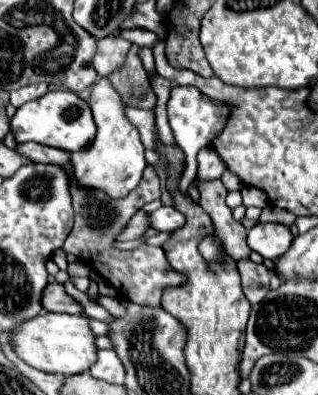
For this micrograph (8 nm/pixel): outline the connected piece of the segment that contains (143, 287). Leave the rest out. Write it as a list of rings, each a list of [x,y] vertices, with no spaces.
[[[153,166],[145,168],[141,184],[121,202],[113,202],[111,198],[103,198],[105,194],[81,194],[77,186],[73,186],[71,178],[71,196],[73,196],[73,210],[75,210],[75,226],[71,234],[67,236],[63,250],[67,254],[75,254],[81,262],[89,264],[101,278],[105,278],[113,288],[129,298],[131,302],[143,304],[143,306],[159,306],[161,304],[161,292],[169,284],[181,284],[185,282],[183,274],[177,274],[175,270],[169,268],[167,258],[163,254],[163,248],[157,246],[139,246],[131,252],[123,252],[113,248],[113,242],[117,234],[127,226],[129,218],[145,204],[151,200],[159,200],[161,190],[159,190],[159,178],[153,170]]]

